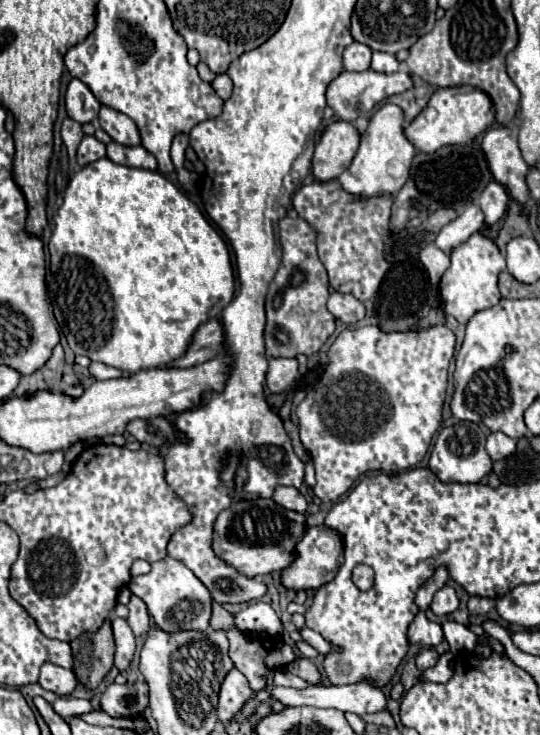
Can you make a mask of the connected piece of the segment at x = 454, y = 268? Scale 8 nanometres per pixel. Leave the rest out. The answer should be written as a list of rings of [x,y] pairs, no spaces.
[[[475,232],[465,244],[461,244],[461,248],[457,248],[457,252],[453,252],[451,266],[441,276],[439,290],[443,298],[443,310],[455,316],[459,324],[467,324],[473,314],[495,306],[501,300],[497,276],[503,270],[505,270],[505,256],[489,238]]]

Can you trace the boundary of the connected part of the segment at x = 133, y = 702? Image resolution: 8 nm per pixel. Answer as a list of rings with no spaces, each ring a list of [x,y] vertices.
[[[145,682],[109,684],[101,694],[101,710],[111,718],[137,718],[149,704],[149,690]]]

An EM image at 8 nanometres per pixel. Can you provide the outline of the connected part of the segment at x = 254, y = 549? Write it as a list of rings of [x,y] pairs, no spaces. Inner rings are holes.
[[[271,498],[233,500],[225,508],[213,526],[213,552],[239,574],[255,578],[269,572],[281,572],[293,560],[293,544],[305,534],[305,516],[287,508],[281,508]]]

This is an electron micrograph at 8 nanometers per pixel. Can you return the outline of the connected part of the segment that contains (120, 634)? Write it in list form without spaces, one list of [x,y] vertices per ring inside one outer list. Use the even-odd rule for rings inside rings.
[[[113,618],[113,632],[115,632],[115,666],[119,670],[125,670],[135,654],[135,636],[127,624],[127,620],[123,618]]]

